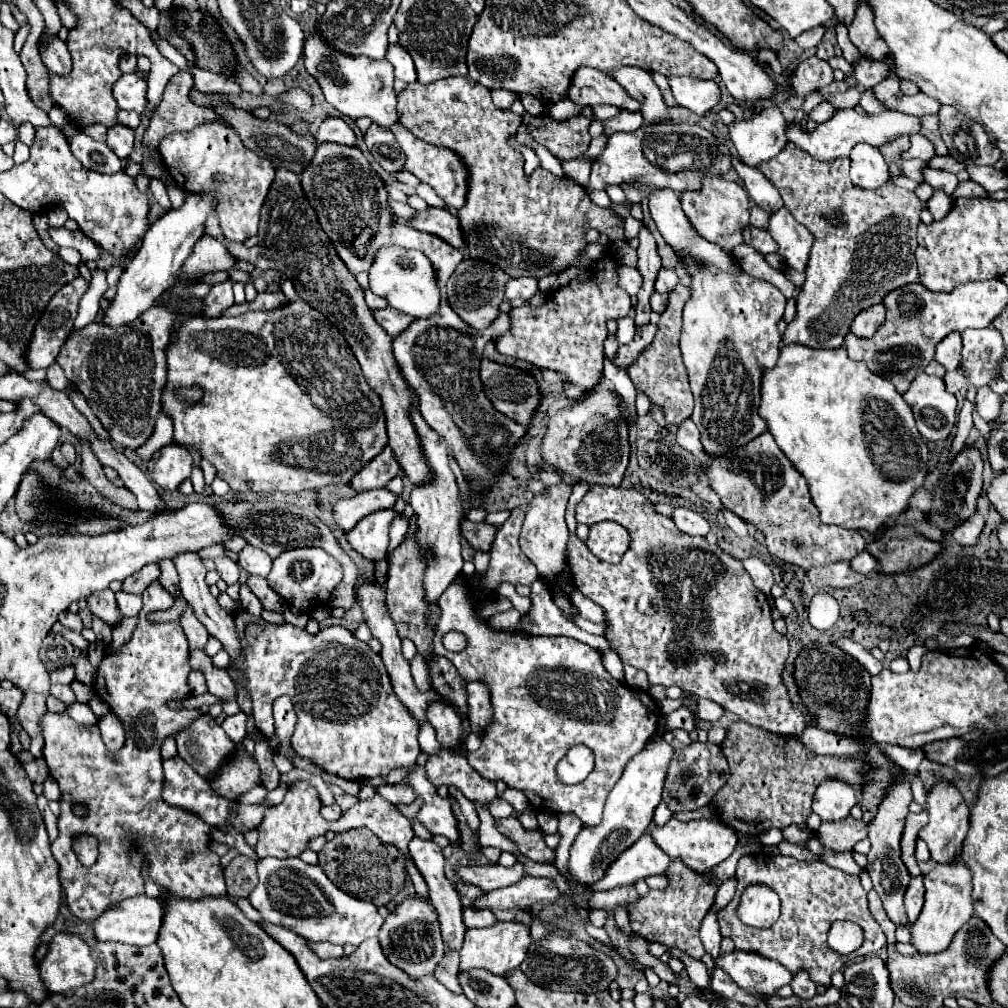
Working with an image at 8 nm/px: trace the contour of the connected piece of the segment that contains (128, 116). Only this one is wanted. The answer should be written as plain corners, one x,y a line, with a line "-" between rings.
120,111
118,115
118,121
130,129
136,129
140,125
140,115
134,113
134,111

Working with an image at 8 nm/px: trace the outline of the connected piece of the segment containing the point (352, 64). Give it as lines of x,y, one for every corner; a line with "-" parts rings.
314,29
304,39
304,67
320,83
326,101
332,107
336,107
342,115
350,119
368,117
382,127
390,127
398,121
396,93
392,89
394,67
390,65
390,61
386,59
376,61
370,57
362,57
362,55
354,57
354,55
342,53
330,47
330,43

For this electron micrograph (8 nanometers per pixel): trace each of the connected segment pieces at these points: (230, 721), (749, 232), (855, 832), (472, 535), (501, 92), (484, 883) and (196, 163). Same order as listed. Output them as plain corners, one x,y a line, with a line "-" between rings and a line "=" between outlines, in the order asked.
238,713
238,715
232,715
232,717
226,717
224,723
222,723
222,729
226,731
226,735
238,743
246,737
246,715
244,713
=
746,225
746,227
742,227
742,235
744,235
744,243
746,243
746,245
752,245
756,251
760,251
760,253
764,253
764,255
776,251
774,239
772,239
770,233
764,231
764,229
=
850,815
842,821
822,821
820,825
822,845
836,847
836,851
850,851
862,837
866,837
866,823
=
462,521
462,535
470,541
474,549
480,551
490,551
494,537
496,537
496,527
490,523
472,523
472,521
=
494,89
492,91
492,99
494,99
494,105
496,107
502,107
502,109
508,109
510,107
510,103
514,101
514,93
510,93
510,91
506,91
506,89
=
490,863
486,867
478,865
468,865
468,867
456,867
456,875
470,885
480,887
482,891
494,891
500,887
508,887
518,883
524,877
524,867
516,863
512,869
502,867
498,863
=
210,121
194,127
192,131
172,133
170,137
162,139
160,155
174,183
184,191
194,193
212,187
212,177
220,175
222,185
218,189
218,219
226,239
244,243
248,237
258,233
260,209
276,179
276,169
272,161
262,159
244,147
240,135
234,129
228,129
224,123

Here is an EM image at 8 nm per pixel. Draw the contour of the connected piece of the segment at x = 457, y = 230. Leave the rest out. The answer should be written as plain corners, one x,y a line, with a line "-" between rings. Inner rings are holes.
430,207
428,211
420,211
410,225
414,229
418,229
418,231
426,231
426,233
438,235
444,241
448,241
450,245
454,245
456,249
466,251
466,239
464,239
462,225
460,225
458,217
452,215
448,209

